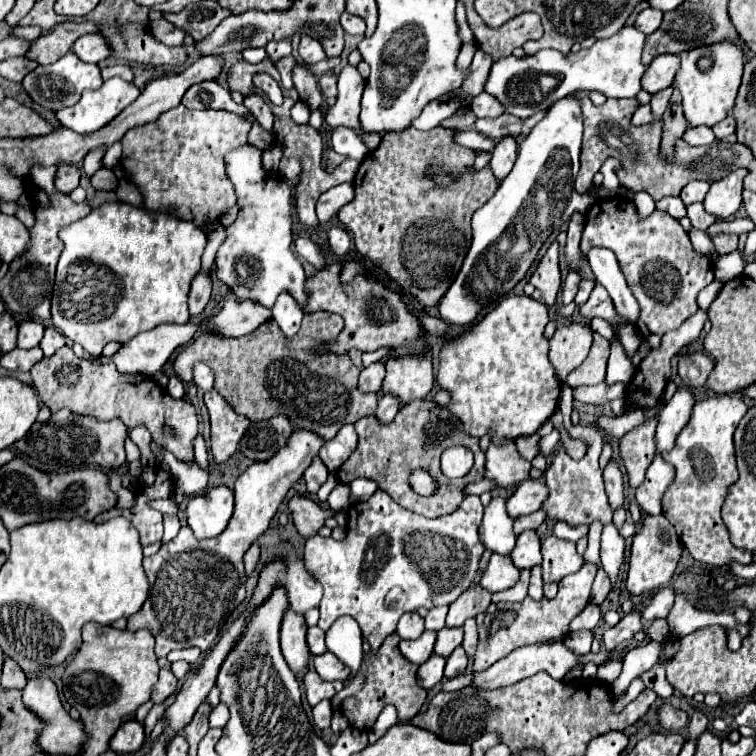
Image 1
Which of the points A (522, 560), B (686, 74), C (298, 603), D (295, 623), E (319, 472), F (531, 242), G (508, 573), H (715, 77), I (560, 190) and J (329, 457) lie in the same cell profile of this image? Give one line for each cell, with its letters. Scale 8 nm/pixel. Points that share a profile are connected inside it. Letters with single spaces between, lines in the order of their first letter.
A
B H
C
D
E
F I
G
J

